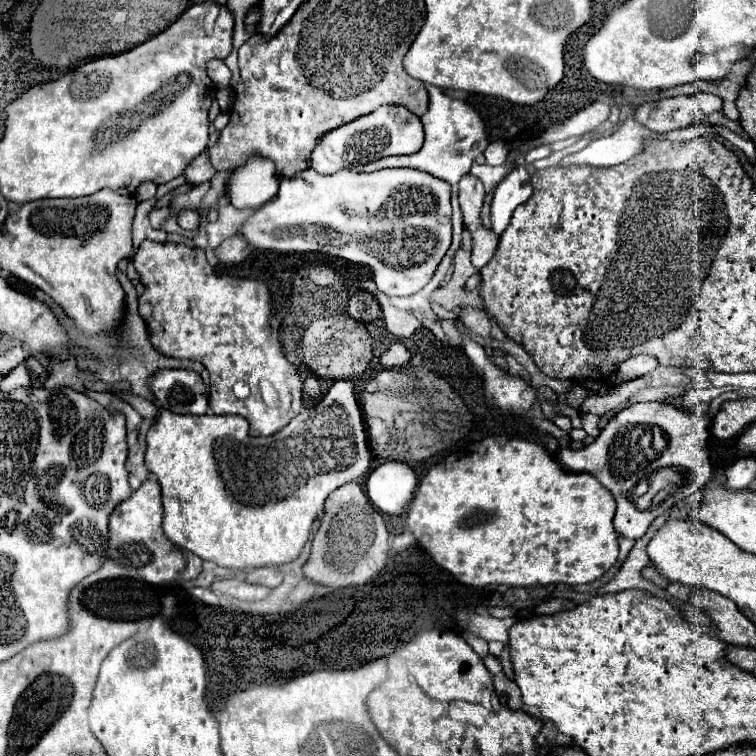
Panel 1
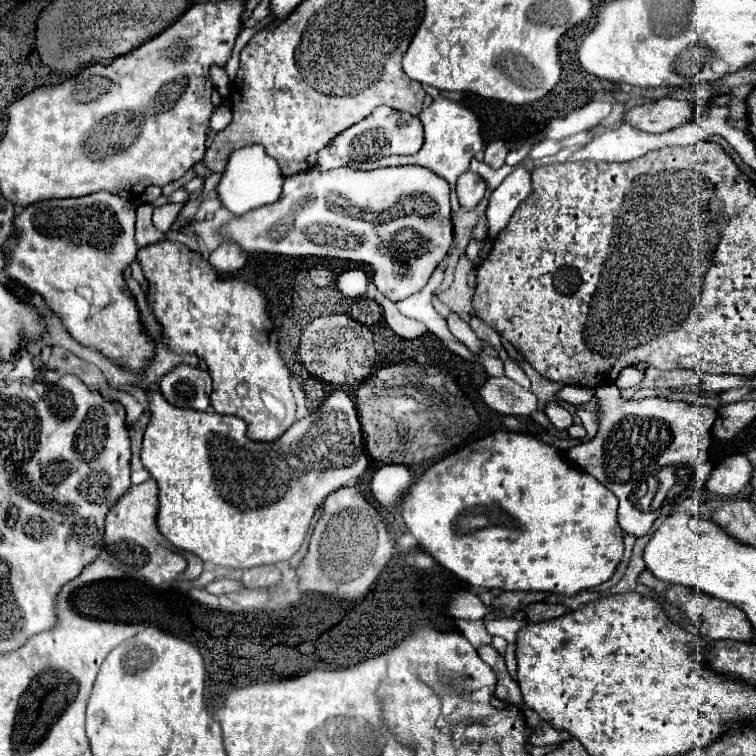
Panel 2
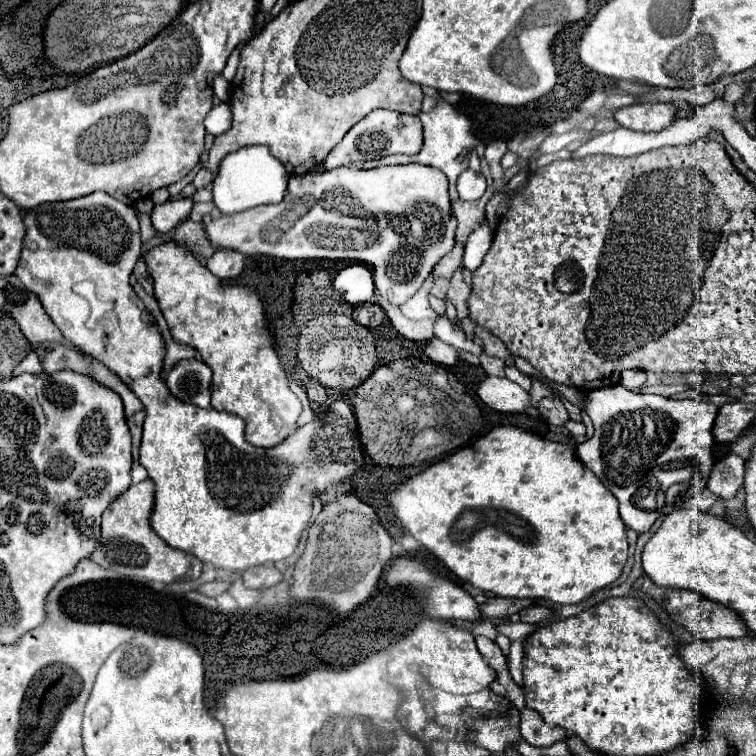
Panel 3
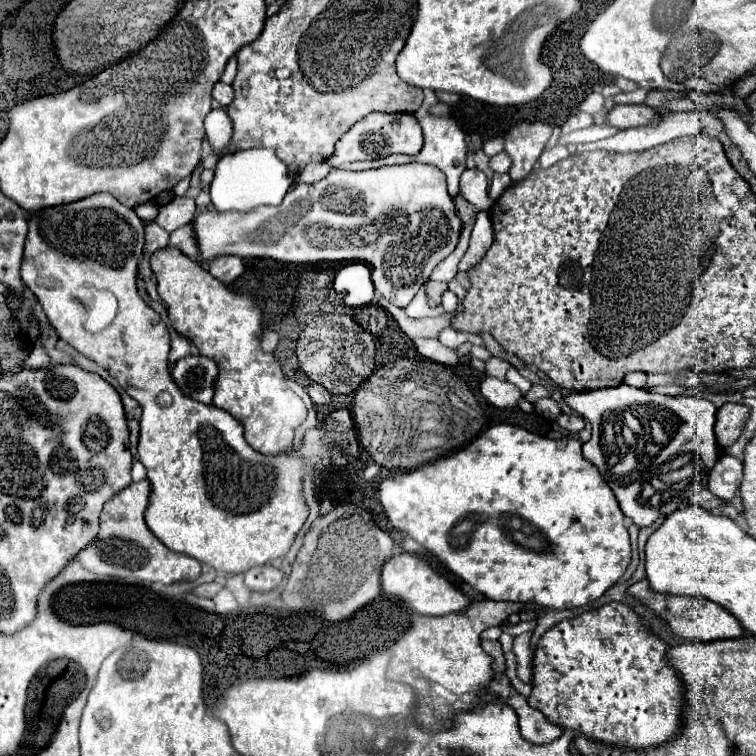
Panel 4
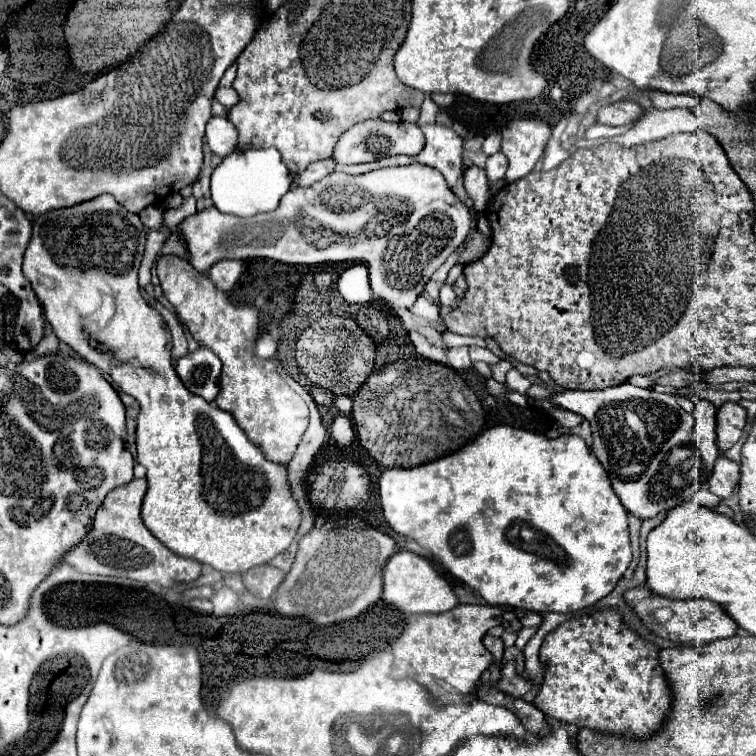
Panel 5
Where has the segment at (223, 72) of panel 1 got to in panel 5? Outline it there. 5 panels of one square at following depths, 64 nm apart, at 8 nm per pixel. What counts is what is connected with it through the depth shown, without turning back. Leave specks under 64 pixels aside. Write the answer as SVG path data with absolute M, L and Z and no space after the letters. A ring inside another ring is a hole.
M218 88L218 90L216 90L216 98L218 98L218 102L220 102L224 108L228 108L228 110L240 102L240 98L238 98L238 94L236 94L234 88Z

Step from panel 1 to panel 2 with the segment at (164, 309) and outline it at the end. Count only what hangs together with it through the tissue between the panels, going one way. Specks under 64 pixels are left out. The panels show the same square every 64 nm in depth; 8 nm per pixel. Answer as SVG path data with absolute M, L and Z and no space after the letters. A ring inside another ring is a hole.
M162 240L138 250L138 262L150 282L148 302L158 322L164 326L166 344L178 352L198 354L212 376L212 408L218 414L234 414L246 420L248 438L254 442L274 442L296 422L296 402L290 390L290 372L280 358L276 328L266 312L266 296L252 284L228 276L216 276L208 262L180 242Z

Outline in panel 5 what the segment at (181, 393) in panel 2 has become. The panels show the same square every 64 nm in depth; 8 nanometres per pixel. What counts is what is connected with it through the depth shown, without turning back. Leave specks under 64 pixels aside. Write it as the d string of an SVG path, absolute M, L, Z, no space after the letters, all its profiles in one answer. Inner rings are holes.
M200 346L196 352L190 352L176 360L176 372L184 386L188 386L188 390L194 394L204 396L204 400L208 402L218 396L220 370L220 358L206 346Z

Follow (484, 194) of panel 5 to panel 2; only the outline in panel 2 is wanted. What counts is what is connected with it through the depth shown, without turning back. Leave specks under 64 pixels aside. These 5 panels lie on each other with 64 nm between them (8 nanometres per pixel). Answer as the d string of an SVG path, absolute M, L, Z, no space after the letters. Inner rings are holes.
M464 172L458 182L456 182L456 194L458 194L458 200L464 208L474 208L482 198L484 198L484 192L486 192L486 182L474 174L474 172Z

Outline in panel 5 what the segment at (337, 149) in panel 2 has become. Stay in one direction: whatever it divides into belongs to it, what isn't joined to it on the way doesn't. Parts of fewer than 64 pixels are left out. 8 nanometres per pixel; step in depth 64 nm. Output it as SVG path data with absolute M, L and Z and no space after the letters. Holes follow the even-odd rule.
M380 118L376 120L366 120L356 126L352 126L344 136L340 136L334 152L334 160L338 164L362 164L362 162L374 162L384 156L394 156L394 154L406 154L406 156L416 156L424 148L424 134L418 124L412 122L382 122Z

